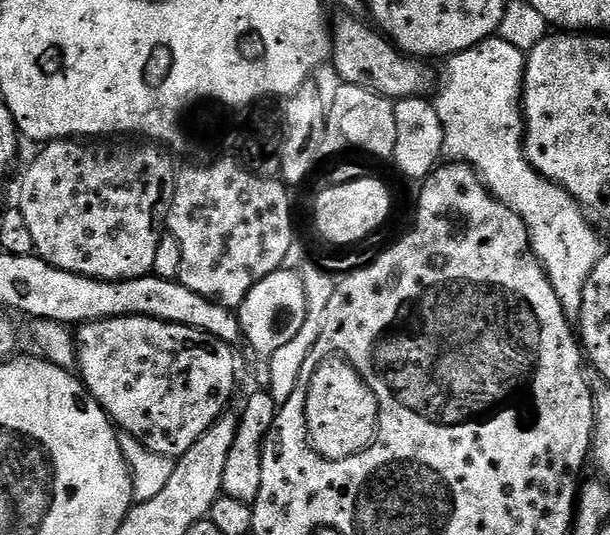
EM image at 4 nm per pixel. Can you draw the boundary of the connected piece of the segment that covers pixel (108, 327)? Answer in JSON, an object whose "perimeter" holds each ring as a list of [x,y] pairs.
{"perimeter":[[[124,316],[123,318],[105,318],[99,322],[84,322],[73,331],[73,336],[76,356],[78,357],[76,370],[80,375],[82,385],[101,404],[102,411],[109,416],[115,427],[121,433],[130,434],[136,440],[140,440],[140,444],[144,444],[144,448],[148,448],[165,458],[175,460],[182,458],[184,452],[188,452],[188,448],[192,448],[192,444],[196,444],[196,440],[200,440],[200,436],[204,436],[204,432],[208,432],[208,428],[212,428],[214,421],[220,415],[227,413],[229,406],[226,405],[229,404],[230,397],[234,394],[235,347],[231,343],[221,342],[216,336],[205,334],[196,328],[188,328],[175,322],[161,322],[155,318],[145,318],[144,316]]]}

